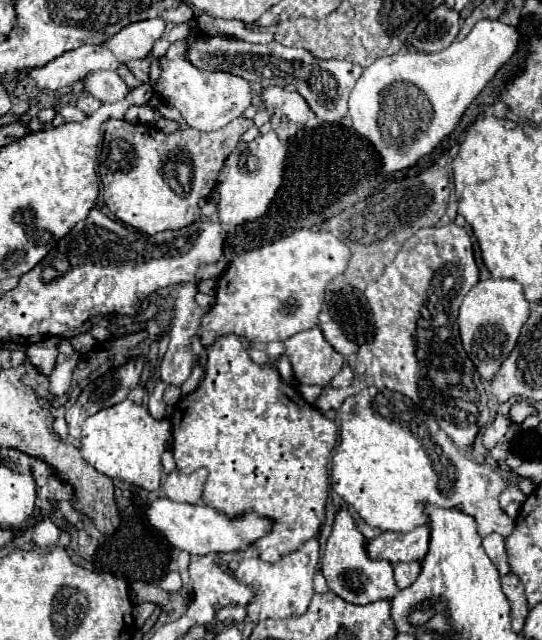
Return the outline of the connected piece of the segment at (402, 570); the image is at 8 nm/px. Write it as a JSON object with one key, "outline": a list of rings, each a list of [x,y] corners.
{"outline":[[[411,561],[411,563],[397,563],[393,565],[393,571],[395,571],[395,583],[397,587],[405,589],[413,583],[413,579],[417,579],[419,571],[421,571],[421,565],[417,561]]]}

